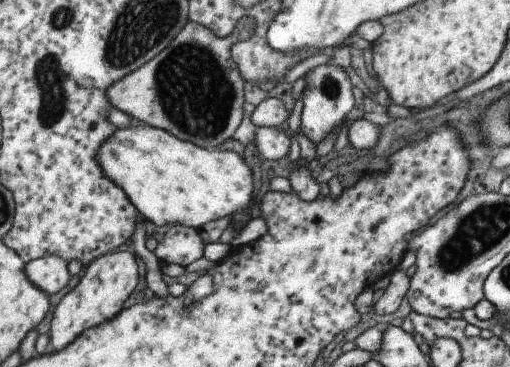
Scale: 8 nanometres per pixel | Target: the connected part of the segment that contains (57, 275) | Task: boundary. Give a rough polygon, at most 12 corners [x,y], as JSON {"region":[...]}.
{"region":[[57,257],[25,263],[23,273],[49,296],[71,277]]}

